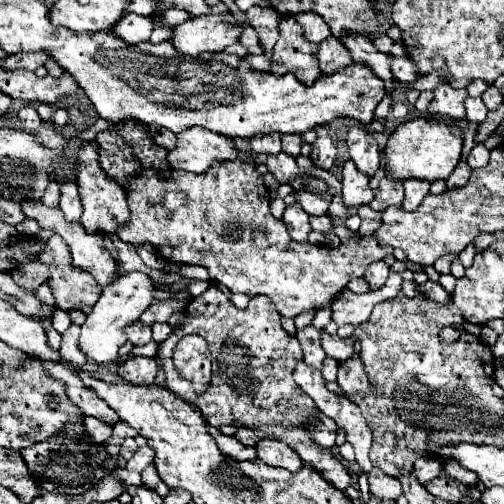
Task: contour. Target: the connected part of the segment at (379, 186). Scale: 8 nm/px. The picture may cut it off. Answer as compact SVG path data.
M381 158L381 168L371 178L371 190L375 192L375 200L369 204L373 210L383 212L387 206L401 206L403 202L403 182L389 182L385 174L385 160Z

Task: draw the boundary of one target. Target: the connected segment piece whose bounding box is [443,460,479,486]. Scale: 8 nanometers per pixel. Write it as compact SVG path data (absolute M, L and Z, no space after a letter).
M445 462L443 464L443 468L445 468L445 472L449 474L449 478L453 478L453 480L457 480L457 482L461 482L463 486L475 486L477 482L479 482L479 478L477 478L477 474L471 474L469 470L465 470L465 468L461 468L457 462Z

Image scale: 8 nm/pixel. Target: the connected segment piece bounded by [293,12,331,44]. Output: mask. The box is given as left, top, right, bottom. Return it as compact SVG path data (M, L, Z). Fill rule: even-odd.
M309 12L309 14L295 14L293 18L297 22L301 22L303 34L305 34L305 38L309 42L317 42L319 44L319 42L323 42L331 34L329 26L325 24L325 20L319 14L313 14L313 12Z

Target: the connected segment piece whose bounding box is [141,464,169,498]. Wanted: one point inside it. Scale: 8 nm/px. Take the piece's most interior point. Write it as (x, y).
(151, 479)

